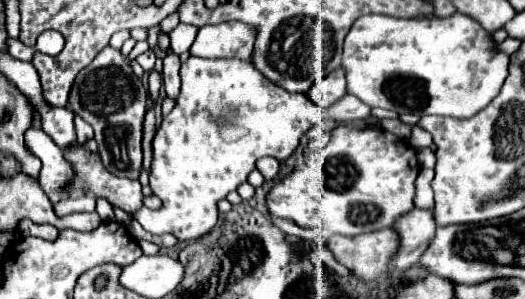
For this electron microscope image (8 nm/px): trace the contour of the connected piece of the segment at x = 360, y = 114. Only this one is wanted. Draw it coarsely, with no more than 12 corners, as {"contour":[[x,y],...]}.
{"contour":[[345,95],[327,109],[337,121],[367,119],[371,107]]}

